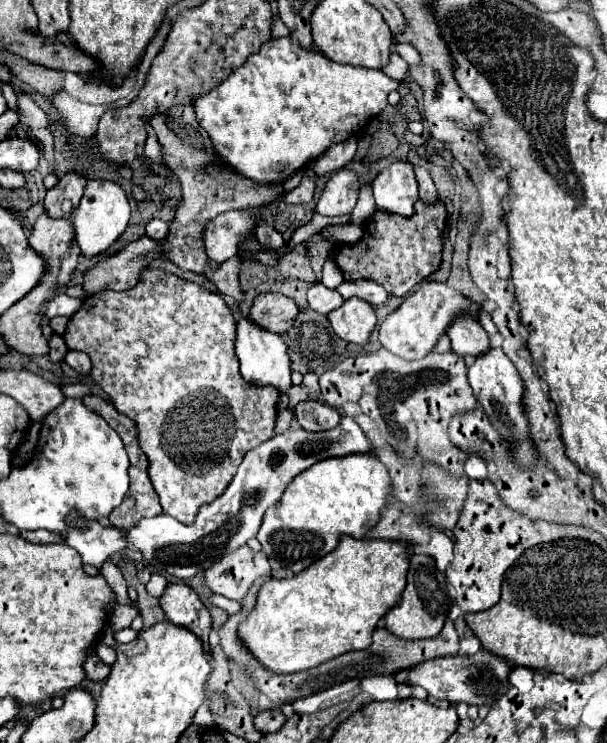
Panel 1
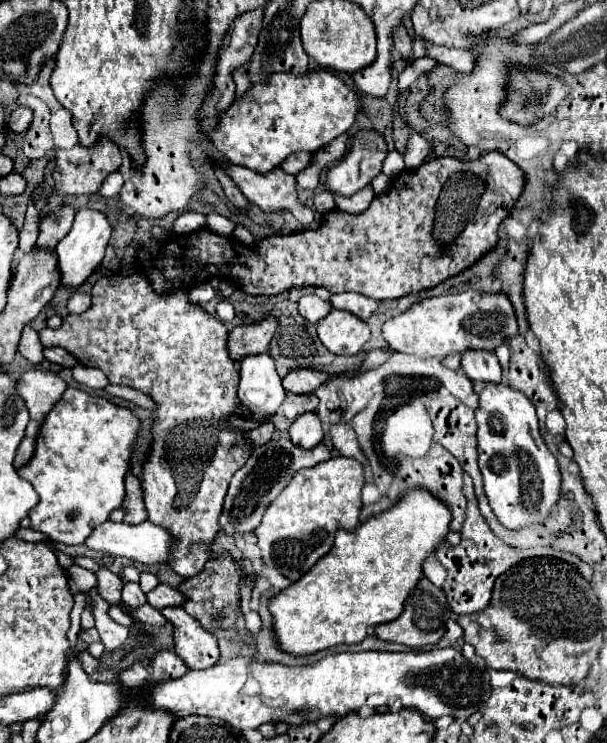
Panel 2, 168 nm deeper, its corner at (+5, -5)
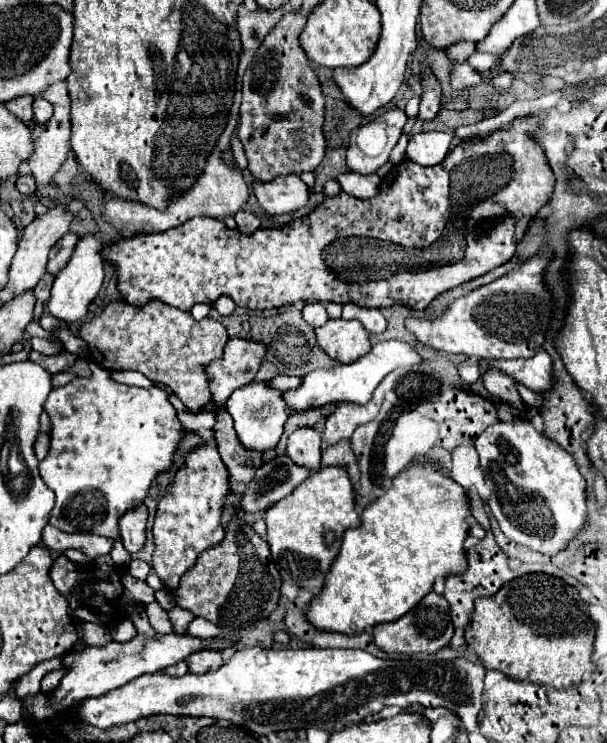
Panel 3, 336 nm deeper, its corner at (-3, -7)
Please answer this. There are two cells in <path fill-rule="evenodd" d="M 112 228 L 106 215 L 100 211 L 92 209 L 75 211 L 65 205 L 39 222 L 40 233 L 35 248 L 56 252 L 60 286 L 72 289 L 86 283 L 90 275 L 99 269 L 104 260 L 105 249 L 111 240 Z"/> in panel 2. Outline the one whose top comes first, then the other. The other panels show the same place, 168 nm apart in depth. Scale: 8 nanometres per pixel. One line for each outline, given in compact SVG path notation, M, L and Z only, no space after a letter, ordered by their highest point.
M65 205L65 207L57 209L57 211L39 222L40 233L35 248L42 251L55 252L56 245L72 228L76 213L75 209Z
M80 209L74 216L72 228L67 235L56 245L57 265L60 271L60 286L79 287L86 283L104 260L105 249L111 240L113 226L108 222L104 213L92 209Z

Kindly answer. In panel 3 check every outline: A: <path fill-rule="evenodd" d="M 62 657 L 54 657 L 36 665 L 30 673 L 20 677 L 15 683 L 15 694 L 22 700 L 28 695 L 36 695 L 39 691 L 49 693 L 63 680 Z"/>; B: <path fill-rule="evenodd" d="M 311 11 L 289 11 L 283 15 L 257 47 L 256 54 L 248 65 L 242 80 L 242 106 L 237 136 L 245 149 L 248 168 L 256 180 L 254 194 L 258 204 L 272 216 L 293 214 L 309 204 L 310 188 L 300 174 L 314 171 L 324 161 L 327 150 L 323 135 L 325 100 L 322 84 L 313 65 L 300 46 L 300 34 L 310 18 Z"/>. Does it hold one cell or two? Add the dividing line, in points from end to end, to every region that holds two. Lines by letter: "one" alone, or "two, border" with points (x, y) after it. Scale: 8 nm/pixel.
A: two, border (60, 670), (50, 670), (41, 679), (41, 690)
B: two, border (299, 174), (290, 172), (279, 174), (267, 181), (259, 179), (256, 181)

